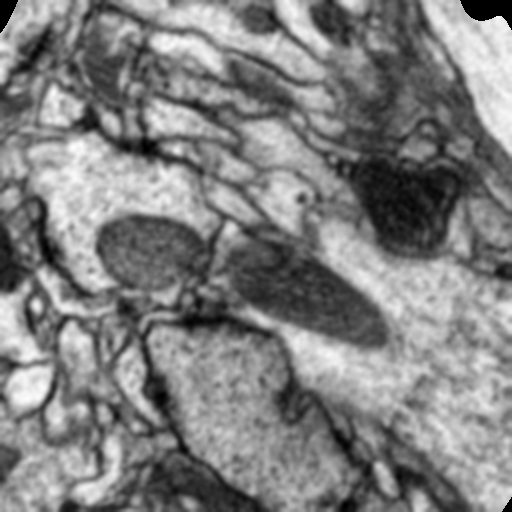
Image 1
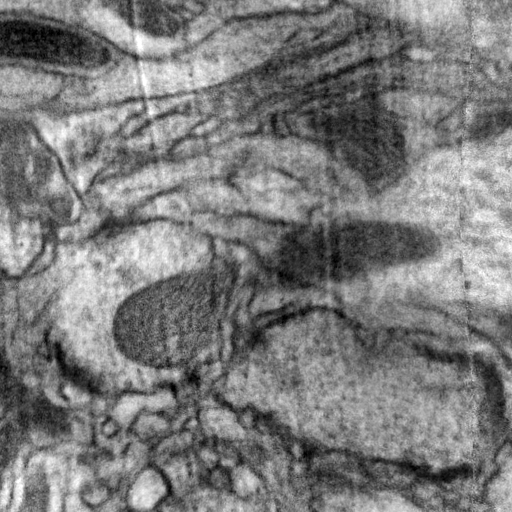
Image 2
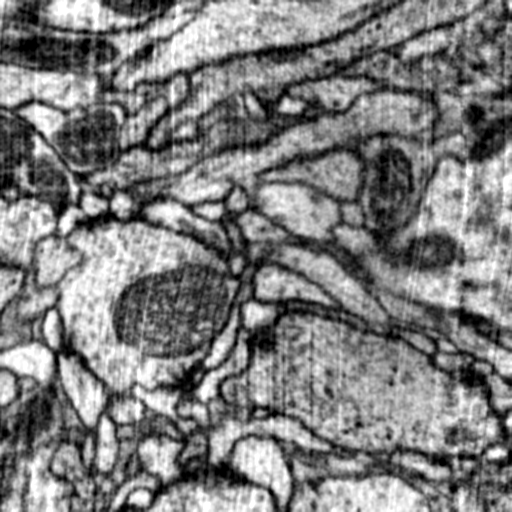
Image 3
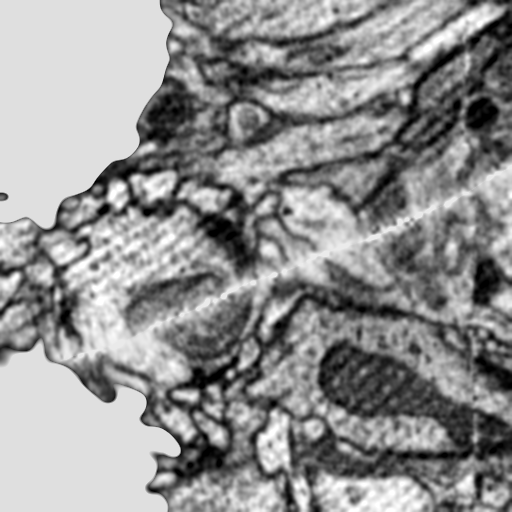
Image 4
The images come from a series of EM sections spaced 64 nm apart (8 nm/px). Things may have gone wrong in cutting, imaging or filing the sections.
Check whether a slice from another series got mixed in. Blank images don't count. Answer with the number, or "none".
none

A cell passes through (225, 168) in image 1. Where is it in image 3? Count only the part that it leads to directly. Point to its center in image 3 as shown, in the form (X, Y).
(254, 228)

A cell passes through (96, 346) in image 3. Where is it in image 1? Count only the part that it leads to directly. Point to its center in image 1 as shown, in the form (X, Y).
(136, 224)

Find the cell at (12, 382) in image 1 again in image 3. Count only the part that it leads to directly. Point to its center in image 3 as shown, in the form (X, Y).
(139, 499)

